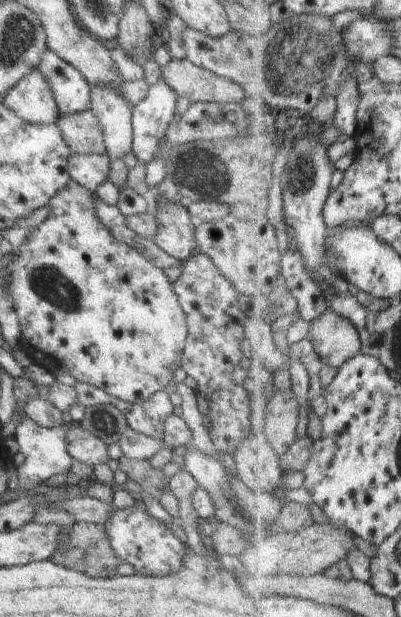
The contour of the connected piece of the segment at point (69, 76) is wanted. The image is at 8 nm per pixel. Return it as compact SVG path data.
M45 50L35 66L53 94L61 115L84 112L91 104L90 85L79 70L59 58L53 50Z

